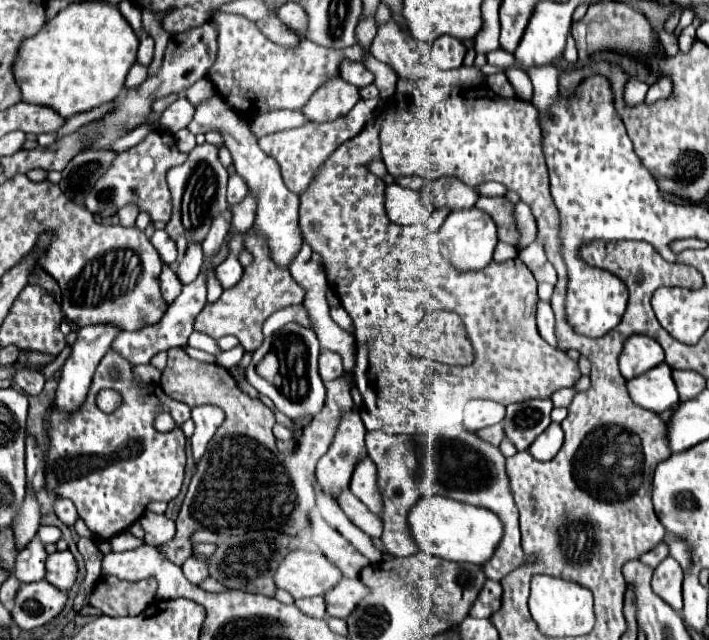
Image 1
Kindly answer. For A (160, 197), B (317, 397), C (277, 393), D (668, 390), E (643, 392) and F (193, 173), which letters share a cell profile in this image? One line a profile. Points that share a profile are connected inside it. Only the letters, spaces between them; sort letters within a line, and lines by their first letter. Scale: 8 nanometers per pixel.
A
B C
D E
F

